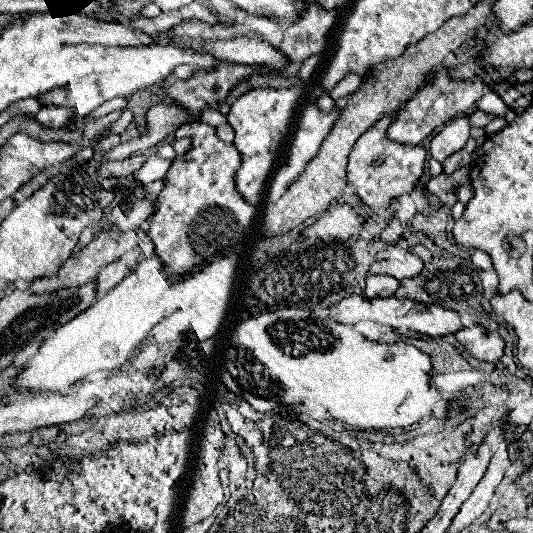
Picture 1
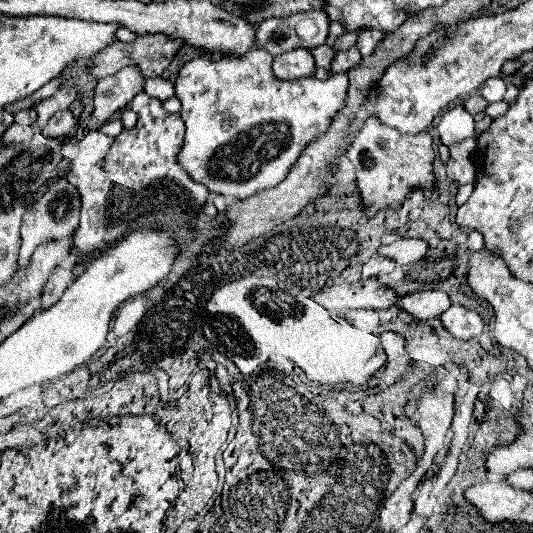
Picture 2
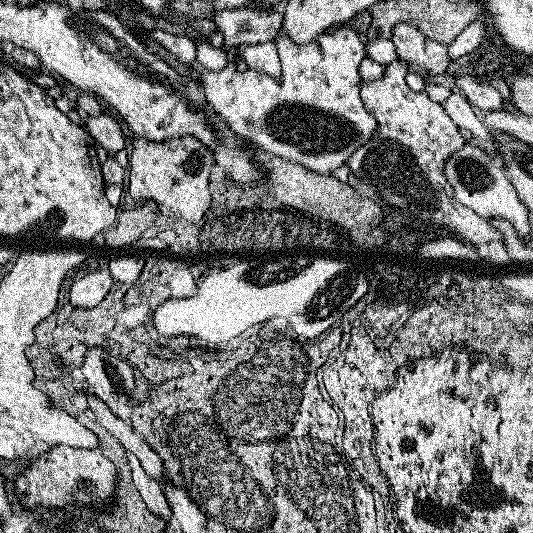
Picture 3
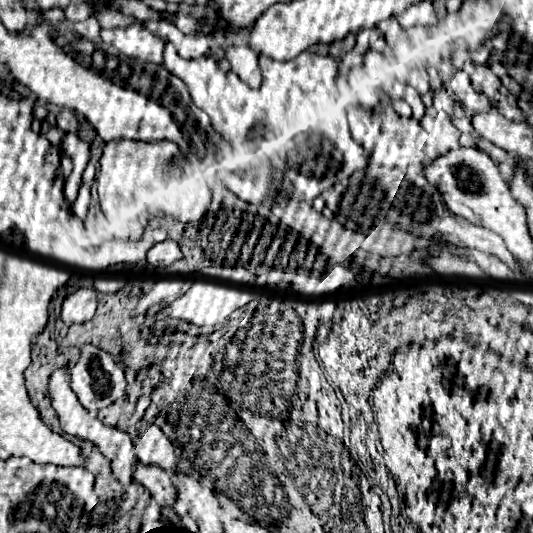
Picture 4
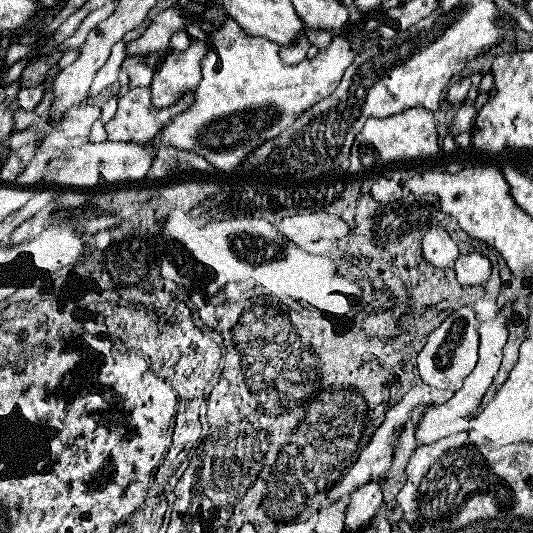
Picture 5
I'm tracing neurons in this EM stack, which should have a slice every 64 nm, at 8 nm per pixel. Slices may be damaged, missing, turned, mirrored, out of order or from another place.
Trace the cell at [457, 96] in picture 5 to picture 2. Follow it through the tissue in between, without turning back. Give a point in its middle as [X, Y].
[476, 104]

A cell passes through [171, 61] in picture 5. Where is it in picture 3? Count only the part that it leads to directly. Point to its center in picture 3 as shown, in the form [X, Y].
[369, 71]

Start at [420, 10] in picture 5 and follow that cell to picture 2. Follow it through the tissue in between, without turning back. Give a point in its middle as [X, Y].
[367, 44]

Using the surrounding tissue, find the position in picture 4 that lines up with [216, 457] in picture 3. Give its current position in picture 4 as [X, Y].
[218, 427]

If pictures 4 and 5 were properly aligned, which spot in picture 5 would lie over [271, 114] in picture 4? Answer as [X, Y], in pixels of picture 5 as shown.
[266, 87]

